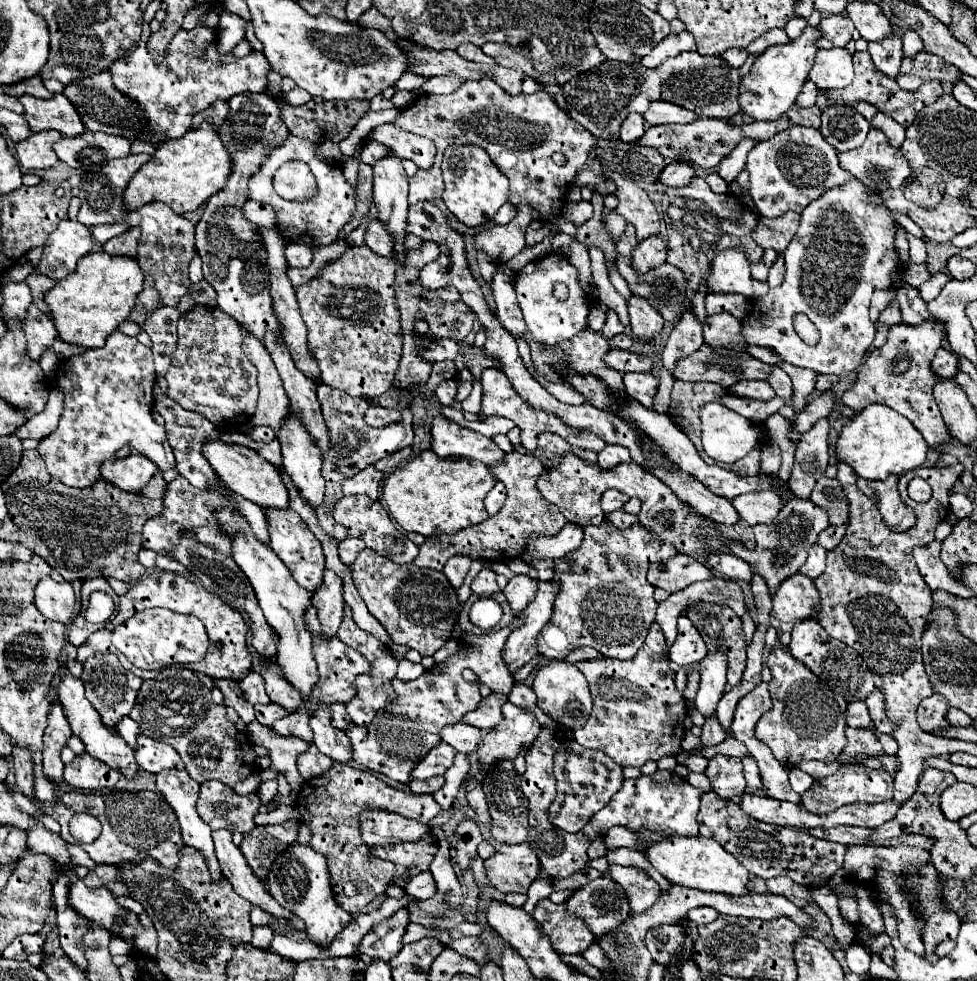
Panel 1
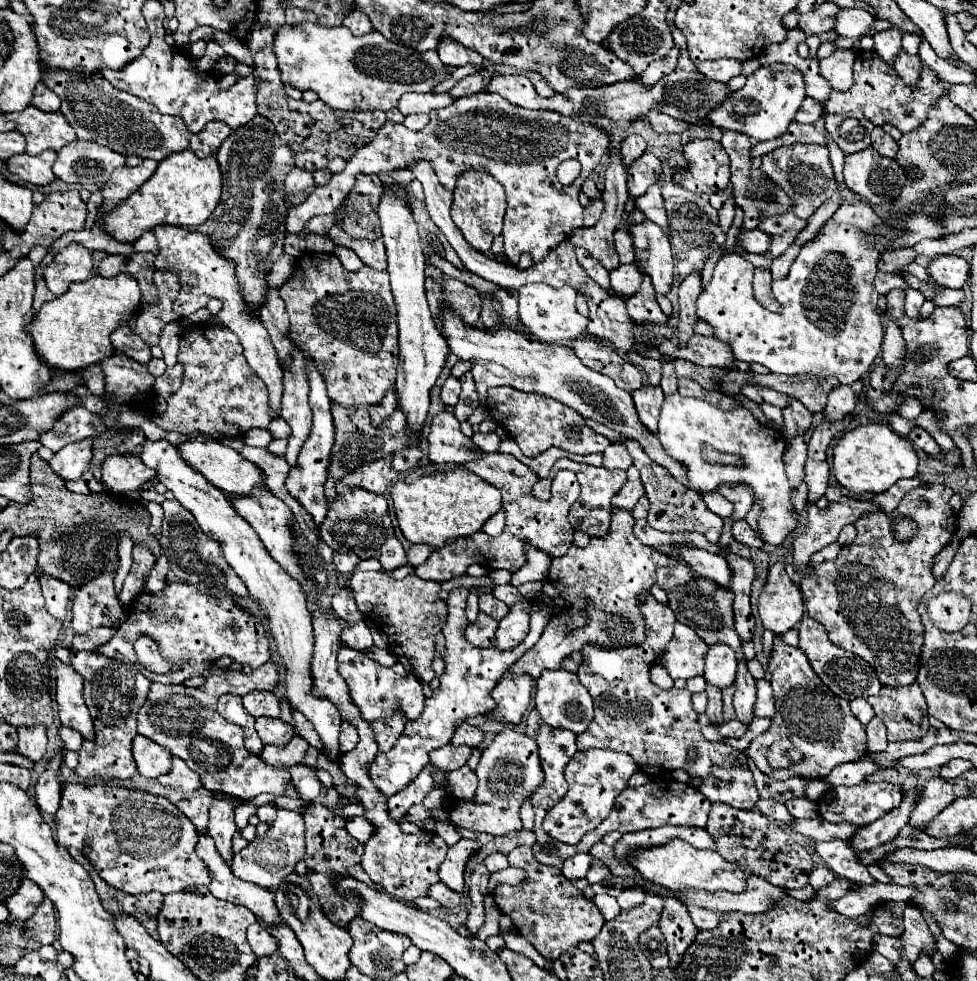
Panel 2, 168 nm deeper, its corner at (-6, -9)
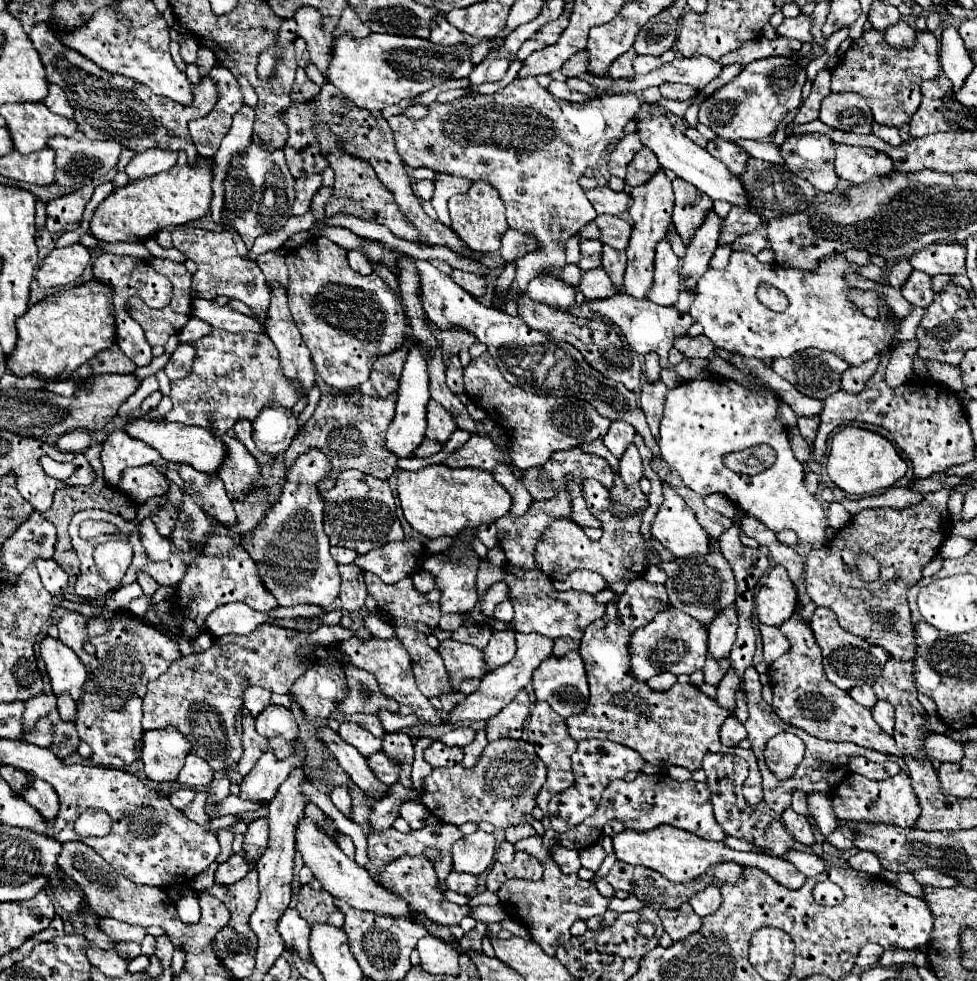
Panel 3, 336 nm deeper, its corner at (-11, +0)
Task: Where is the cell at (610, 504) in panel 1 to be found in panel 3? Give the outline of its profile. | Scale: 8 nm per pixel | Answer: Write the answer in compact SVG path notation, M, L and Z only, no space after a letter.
M629 445L623 457L619 459L619 477L625 481L625 485L635 485L643 477L641 457L635 445Z

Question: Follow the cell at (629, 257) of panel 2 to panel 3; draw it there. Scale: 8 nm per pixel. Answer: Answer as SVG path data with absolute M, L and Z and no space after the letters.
M597 215L591 225L585 225L579 231L581 239L597 239L603 245L611 245L613 249L627 249L631 235L631 225L615 215Z

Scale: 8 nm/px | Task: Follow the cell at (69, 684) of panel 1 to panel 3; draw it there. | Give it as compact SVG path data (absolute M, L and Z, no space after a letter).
M49 635L41 641L39 651L41 651L41 659L45 661L45 669L53 693L59 695L67 691L73 695L75 701L79 701L79 697L83 695L83 683L87 679L85 667L79 661L79 657L75 657L75 653L59 639L53 639Z

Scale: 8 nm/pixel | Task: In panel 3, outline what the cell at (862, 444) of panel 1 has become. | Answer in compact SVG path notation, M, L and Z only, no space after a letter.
M845 427L831 439L831 451L825 469L835 487L851 495L869 495L893 487L907 473L907 463L899 457L897 449L881 435L859 427Z

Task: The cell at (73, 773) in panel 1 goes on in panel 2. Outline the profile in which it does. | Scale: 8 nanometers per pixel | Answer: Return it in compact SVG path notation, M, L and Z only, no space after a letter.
M74 652L72 666L84 678L84 700L90 708L96 728L94 742L84 740L78 752L80 764L74 772L84 784L124 782L136 774L136 762L132 758L132 738L136 736L136 714L146 700L150 682L140 674L140 666L92 652Z

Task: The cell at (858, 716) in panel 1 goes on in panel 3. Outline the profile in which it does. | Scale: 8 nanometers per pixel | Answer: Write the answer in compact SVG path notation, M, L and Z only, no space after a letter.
M859 685L859 687L851 689L849 695L851 695L859 705L869 707L869 709L877 703L877 697L875 697L875 693L873 693L873 687L869 687L869 685Z

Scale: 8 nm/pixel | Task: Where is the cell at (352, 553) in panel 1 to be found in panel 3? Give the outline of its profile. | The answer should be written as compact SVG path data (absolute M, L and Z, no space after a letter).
M331 547L331 555L337 563L353 563L357 553L351 549L339 549L339 547Z

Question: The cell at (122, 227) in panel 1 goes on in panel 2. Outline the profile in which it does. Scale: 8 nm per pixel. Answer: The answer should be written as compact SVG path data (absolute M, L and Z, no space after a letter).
M144 232L136 242L132 242L132 248L134 248L136 252L152 252L152 254L158 252L156 238L154 238L152 232Z

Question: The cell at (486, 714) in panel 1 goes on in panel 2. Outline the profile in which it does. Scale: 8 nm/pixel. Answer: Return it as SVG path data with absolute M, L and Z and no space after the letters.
M460 724L460 728L454 732L454 738L450 742L454 744L466 744L476 748L480 742L484 742L486 732L480 730L478 726L470 726L470 724Z

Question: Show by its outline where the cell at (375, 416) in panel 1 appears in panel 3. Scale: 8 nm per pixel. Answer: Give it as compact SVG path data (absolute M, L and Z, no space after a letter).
M405 343L399 349L395 349L395 353L389 353L387 357L379 357L379 361L375 361L375 365L371 367L369 379L361 385L361 391L373 397L391 395L399 385L399 373L403 371L405 359L407 359Z

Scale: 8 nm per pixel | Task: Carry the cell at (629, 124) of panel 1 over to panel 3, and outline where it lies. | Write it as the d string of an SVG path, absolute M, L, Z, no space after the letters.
M629 133L629 135L625 135L623 139L619 139L617 145L613 147L611 155L609 155L609 171L611 171L611 175L625 179L625 169L627 169L629 161L633 159L633 155L635 155L641 147L643 147L643 145L641 145L637 133Z

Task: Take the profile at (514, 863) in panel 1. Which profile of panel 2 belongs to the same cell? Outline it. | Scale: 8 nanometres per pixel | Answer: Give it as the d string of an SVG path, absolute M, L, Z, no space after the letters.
M520 846L508 854L510 866L526 870L530 874L530 882L522 882L518 886L498 884L494 888L496 904L502 912L512 918L518 934L522 934L542 956L556 960L562 952L576 948L580 942L592 942L604 926L604 918L594 906L592 900L584 898L582 890L574 888L558 868L542 866L534 860L532 848Z

